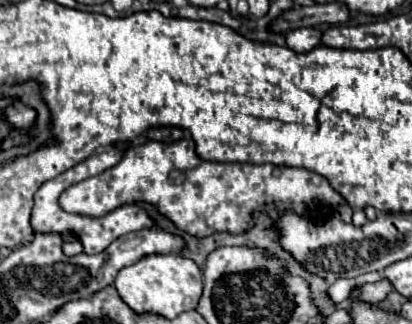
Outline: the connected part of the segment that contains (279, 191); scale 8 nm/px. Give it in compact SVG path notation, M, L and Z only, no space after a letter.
M192 139L176 143L148 141L146 145L130 147L114 169L106 169L98 177L90 177L72 185L60 197L64 211L82 215L104 215L126 203L152 203L162 215L190 235L204 237L214 231L244 233L252 225L254 209L294 209L308 215L308 203L322 199L328 205L344 203L344 199L330 187L330 183L308 169L292 169L278 165L252 163L218 163L204 161L194 151Z

